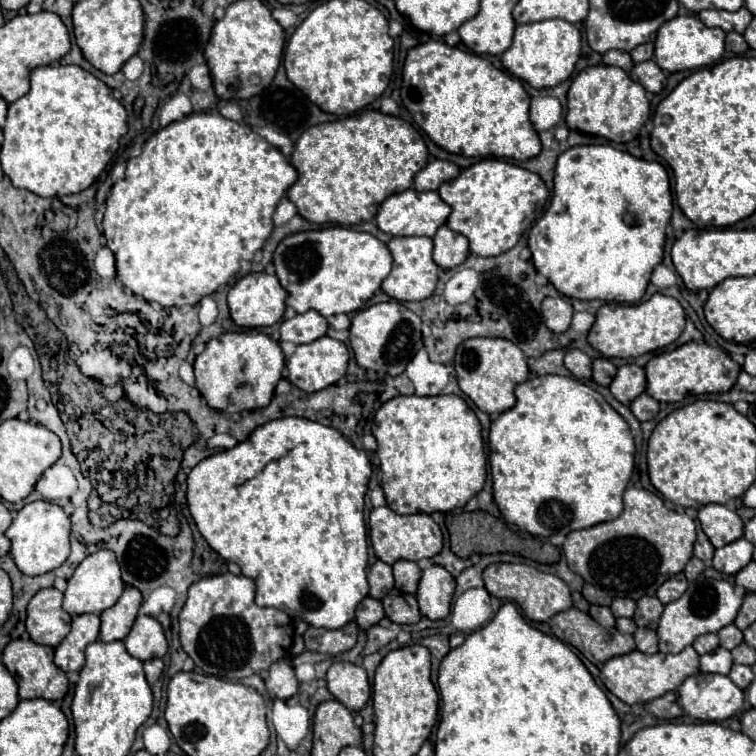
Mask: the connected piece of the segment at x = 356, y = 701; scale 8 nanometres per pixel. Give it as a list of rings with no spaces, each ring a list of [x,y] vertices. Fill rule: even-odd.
[[[333,662],[327,672],[329,692],[349,710],[359,712],[371,698],[369,678],[363,666],[351,662]]]

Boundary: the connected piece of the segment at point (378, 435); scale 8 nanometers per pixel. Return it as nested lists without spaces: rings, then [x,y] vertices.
[[[455,394],[395,396],[377,410],[371,430],[381,460],[381,486],[393,512],[449,512],[463,508],[481,492],[487,478],[481,424],[463,398]]]

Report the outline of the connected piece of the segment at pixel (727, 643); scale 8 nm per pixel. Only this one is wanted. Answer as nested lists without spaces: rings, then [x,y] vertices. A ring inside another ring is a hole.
[[[733,624],[721,628],[717,634],[719,634],[719,640],[721,640],[721,646],[727,648],[727,650],[733,650],[737,644],[743,642],[743,632]]]

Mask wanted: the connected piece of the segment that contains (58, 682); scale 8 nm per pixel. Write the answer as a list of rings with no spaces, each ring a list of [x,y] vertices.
[[[11,640],[5,650],[1,662],[7,666],[7,670],[15,676],[19,684],[19,696],[21,698],[45,698],[45,700],[61,700],[67,694],[69,680],[61,668],[53,662],[53,648],[35,644],[33,640]]]

